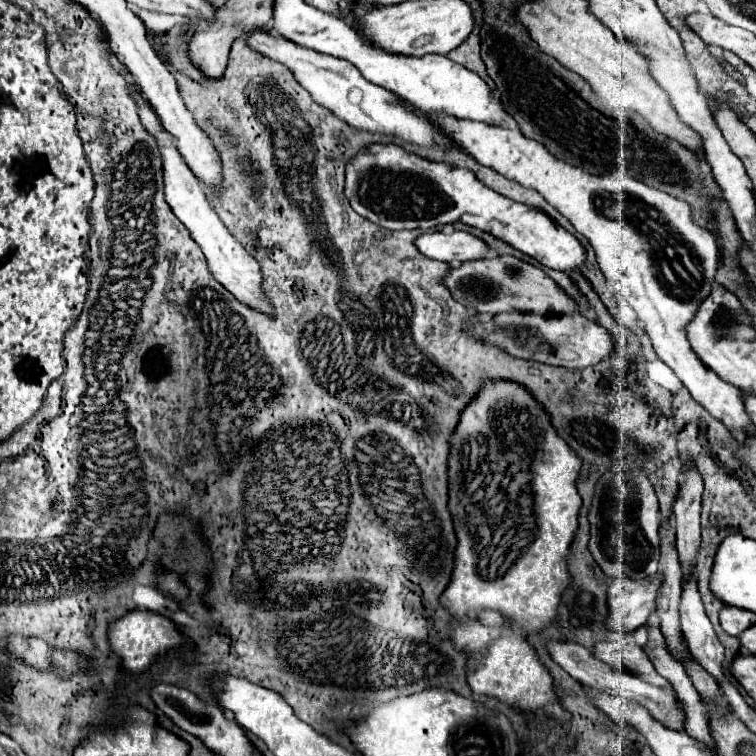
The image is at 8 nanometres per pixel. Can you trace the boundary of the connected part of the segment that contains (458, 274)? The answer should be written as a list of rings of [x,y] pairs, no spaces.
[[[489,256],[475,262],[463,262],[443,276],[451,296],[467,310],[501,314],[501,312],[535,312],[535,314],[573,314],[573,300],[543,270],[515,256]]]

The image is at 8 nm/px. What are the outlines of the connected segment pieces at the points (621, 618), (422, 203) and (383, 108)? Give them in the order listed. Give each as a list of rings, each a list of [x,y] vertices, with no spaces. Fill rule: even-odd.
[[[657,574],[647,580],[627,580],[621,586],[611,586],[607,596],[607,628],[625,634],[641,628],[655,610],[659,584],[661,580]]]
[[[371,144],[347,162],[345,196],[357,214],[389,230],[429,230],[439,224],[463,222],[481,232],[489,232],[553,270],[575,270],[585,260],[585,250],[579,240],[571,238],[559,224],[553,224],[541,210],[497,194],[483,186],[467,168],[431,162],[395,144]]]
[[[253,30],[253,34],[249,36],[249,46],[291,68],[297,82],[315,98],[315,102],[319,102],[321,106],[327,106],[337,118],[345,120],[347,124],[359,130],[393,134],[425,148],[437,148],[439,144],[453,146],[453,142],[445,134],[441,134],[439,128],[435,128],[427,118],[423,118],[417,112],[405,110],[405,104],[401,102],[399,96],[395,96],[393,92],[387,92],[385,88],[377,84],[367,82],[361,76],[361,72],[347,60],[339,60],[315,50],[307,50],[299,44],[293,44],[283,38],[275,38],[269,32],[259,32],[259,30]]]

